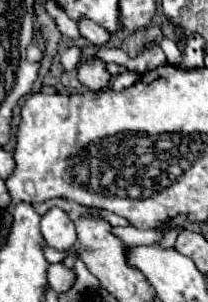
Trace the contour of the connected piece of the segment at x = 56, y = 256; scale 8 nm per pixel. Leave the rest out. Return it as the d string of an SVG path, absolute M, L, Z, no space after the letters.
M47 247L45 253L47 253L47 261L59 263L59 261L63 261L67 255L75 255L75 247L71 247L71 249L67 249L67 251L57 251L57 249L53 249L53 247Z

